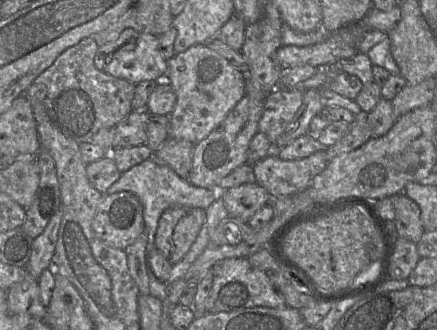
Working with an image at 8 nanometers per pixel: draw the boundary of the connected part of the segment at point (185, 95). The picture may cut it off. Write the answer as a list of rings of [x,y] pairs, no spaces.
[[[205,44],[193,45],[167,61],[165,80],[176,93],[176,104],[169,116],[169,138],[196,145],[219,126],[246,95],[246,75]]]

